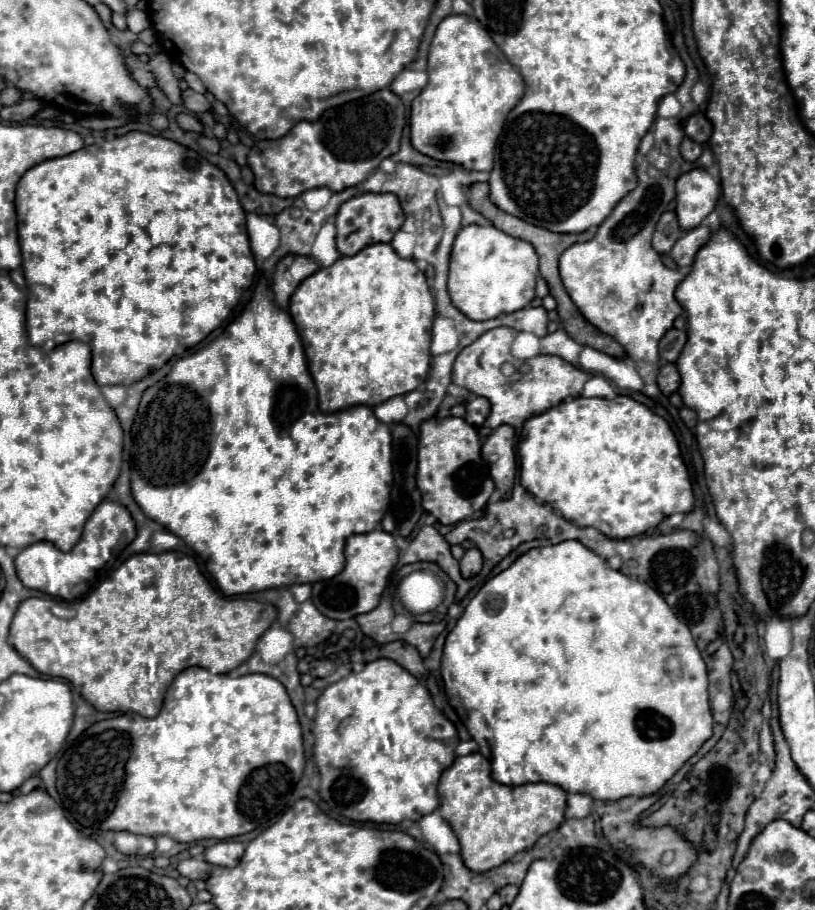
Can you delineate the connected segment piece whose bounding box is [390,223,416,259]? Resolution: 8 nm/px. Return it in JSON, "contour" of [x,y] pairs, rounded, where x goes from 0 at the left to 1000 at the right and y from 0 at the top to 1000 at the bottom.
{"contour":[[[494,245],[488,256],[483,258],[483,263],[481,263],[479,269],[481,269],[481,274],[483,274],[491,282],[503,285],[503,282],[506,282],[506,274],[508,274],[508,265],[510,265],[510,260],[508,260],[506,256],[496,256]]]}

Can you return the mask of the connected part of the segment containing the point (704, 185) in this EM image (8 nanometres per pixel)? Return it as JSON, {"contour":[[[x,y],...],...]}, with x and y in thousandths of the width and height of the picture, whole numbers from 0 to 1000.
{"contour":[[[849,186],[829,199],[829,236],[837,252],[856,249],[879,227],[883,216],[881,199],[866,186]]]}

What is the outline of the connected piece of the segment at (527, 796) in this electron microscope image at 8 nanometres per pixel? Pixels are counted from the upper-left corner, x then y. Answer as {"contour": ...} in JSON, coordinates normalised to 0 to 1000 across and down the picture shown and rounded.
{"contour":[[[589,827],[560,832],[537,860],[540,896],[552,904],[562,924],[569,951],[591,959],[613,953],[636,935],[650,933],[660,920],[680,913],[692,902],[694,869],[675,860],[645,860],[623,865],[604,856],[601,838]]]}

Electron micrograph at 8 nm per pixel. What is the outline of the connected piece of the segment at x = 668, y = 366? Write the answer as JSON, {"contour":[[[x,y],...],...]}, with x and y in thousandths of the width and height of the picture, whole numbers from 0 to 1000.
{"contour":[[[815,399],[810,403],[810,412],[807,412],[807,425],[815,434],[822,434],[827,430],[832,430],[832,423],[834,423],[834,412],[832,412],[832,405],[827,399]]]}

